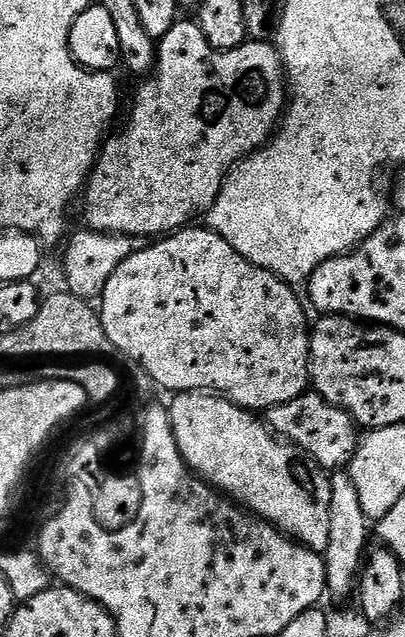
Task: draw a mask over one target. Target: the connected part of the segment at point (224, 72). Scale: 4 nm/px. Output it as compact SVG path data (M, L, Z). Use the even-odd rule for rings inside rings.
M186 18L176 22L169 30L169 34L165 34L163 39L158 41L154 73L140 84L143 85L135 92L135 105L132 106L131 113L128 114L127 121L123 124L123 129L116 136L108 135L106 137L105 143L102 145L96 159L95 166L91 170L91 175L87 178L85 185L85 197L87 196L86 227L93 232L159 238L164 234L178 232L179 229L188 227L194 221L191 219L198 212L199 215L205 214L211 209L227 173L239 161L262 148L271 139L285 111L285 105L289 100L287 74L283 71L283 59L279 56L279 50L275 47L274 43L251 40L250 42L245 42L239 48L230 48L227 52L218 52L216 48L209 46L205 34L201 34L198 23L191 21L190 24Z

